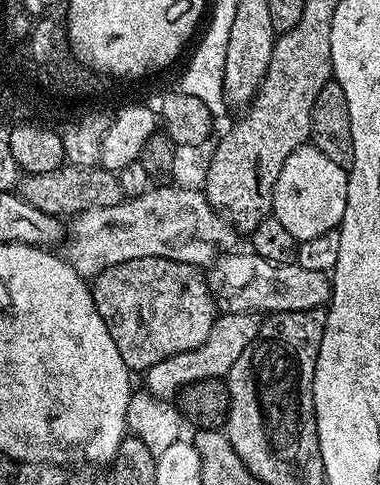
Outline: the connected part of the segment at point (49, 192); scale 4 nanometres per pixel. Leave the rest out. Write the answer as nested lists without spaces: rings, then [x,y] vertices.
[[[67,164],[55,171],[29,174],[20,181],[17,190],[37,210],[62,218],[71,218],[89,209],[119,205],[125,198],[116,173],[100,166],[85,168]]]

